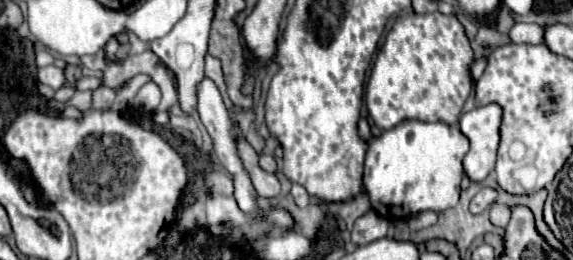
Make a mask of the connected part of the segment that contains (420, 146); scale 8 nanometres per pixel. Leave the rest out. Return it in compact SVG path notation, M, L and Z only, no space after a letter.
M403 121L397 127L383 131L369 143L365 155L363 185L369 195L371 207L385 219L405 219L421 211L445 211L459 201L459 183L463 177L463 157L469 151L469 139L459 131L459 125Z

